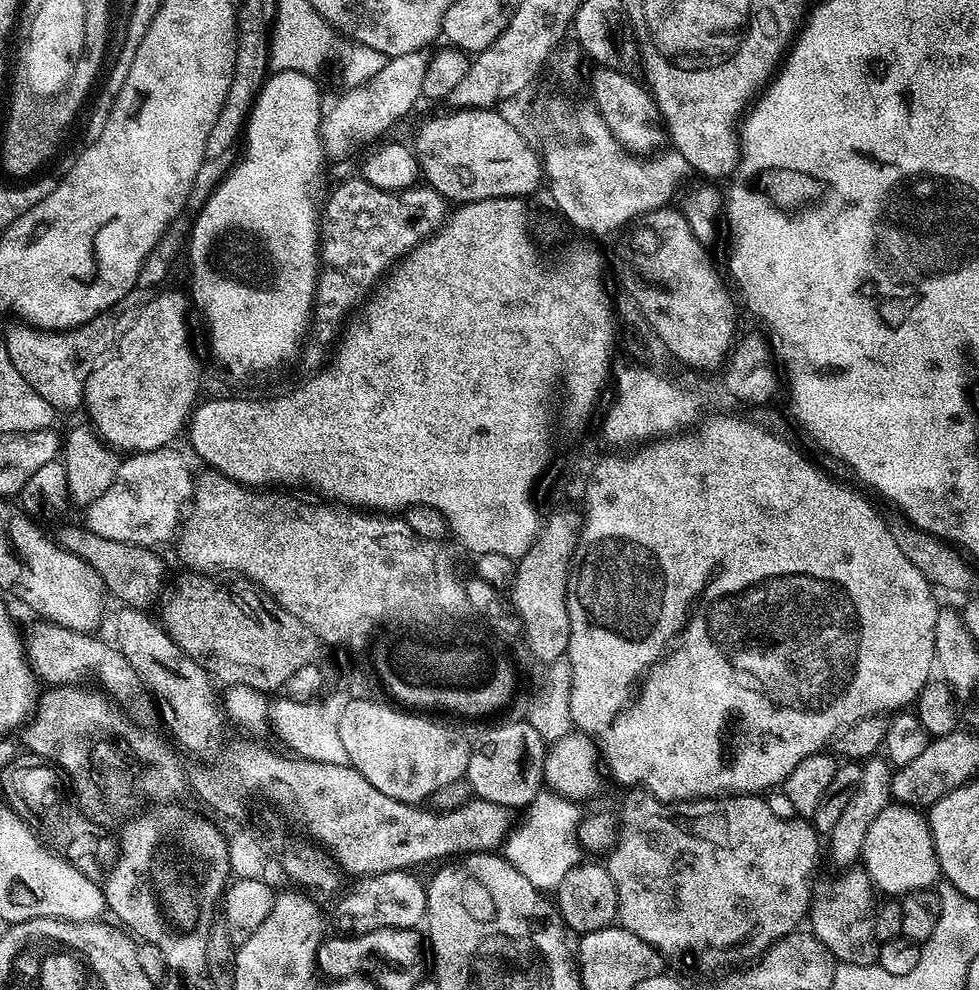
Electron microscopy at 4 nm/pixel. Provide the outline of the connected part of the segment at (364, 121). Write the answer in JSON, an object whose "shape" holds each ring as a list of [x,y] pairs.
{"shape":[[[427,51],[415,52],[414,54],[402,54],[388,59],[386,66],[370,78],[368,84],[363,84],[361,88],[352,88],[345,91],[342,98],[321,117],[320,137],[323,139],[325,155],[329,158],[342,158],[358,142],[381,139],[382,134],[386,133],[398,120],[402,119],[422,98],[422,82],[426,78],[426,68],[430,61]]]}

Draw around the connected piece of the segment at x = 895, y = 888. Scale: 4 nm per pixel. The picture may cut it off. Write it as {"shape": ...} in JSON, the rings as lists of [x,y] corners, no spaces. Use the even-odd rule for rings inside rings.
{"shape":[[[890,802],[885,806],[882,814],[870,822],[870,830],[866,830],[862,868],[872,879],[873,889],[877,893],[885,892],[888,898],[903,898],[909,892],[931,889],[942,873],[927,815],[905,804]]]}

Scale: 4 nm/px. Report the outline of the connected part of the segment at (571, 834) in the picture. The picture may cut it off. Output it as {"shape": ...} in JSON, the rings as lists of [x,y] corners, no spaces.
{"shape":[[[542,790],[523,811],[518,826],[515,825],[507,834],[502,848],[505,859],[525,874],[540,891],[555,891],[568,871],[581,863],[582,849],[577,829],[582,812],[578,808],[575,801],[570,801],[555,791]]]}

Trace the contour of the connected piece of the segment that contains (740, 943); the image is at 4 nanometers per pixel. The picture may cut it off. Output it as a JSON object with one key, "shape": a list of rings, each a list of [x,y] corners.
{"shape":[[[647,794],[632,796],[624,804],[619,839],[606,858],[606,867],[610,878],[614,878],[614,890],[618,894],[616,914],[619,927],[630,930],[630,934],[638,934],[642,942],[657,948],[665,961],[673,966],[720,966],[723,970],[730,970],[732,967],[735,969],[737,966],[759,961],[775,941],[781,940],[789,932],[797,931],[799,924],[796,923],[803,916],[805,919],[809,915],[810,905],[814,900],[812,875],[816,872],[820,852],[822,856],[821,837],[807,819],[778,818],[778,814],[770,810],[767,799],[760,794],[724,794],[719,798],[687,802],[665,802]]]}

